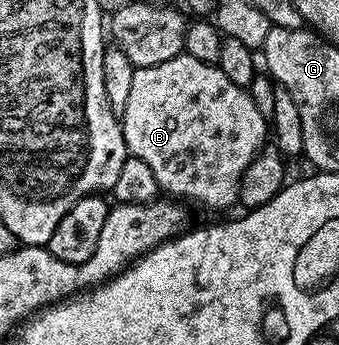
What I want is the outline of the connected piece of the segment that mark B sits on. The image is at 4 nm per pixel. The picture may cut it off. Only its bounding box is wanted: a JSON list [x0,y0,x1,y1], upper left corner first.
[121,53,269,211]

